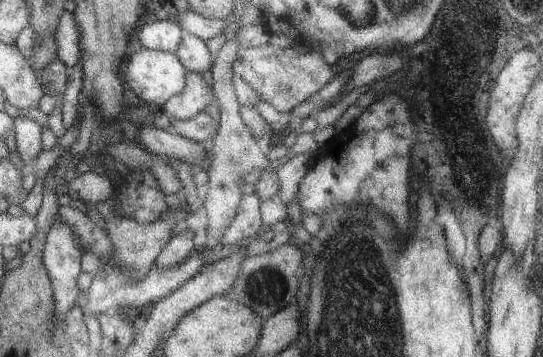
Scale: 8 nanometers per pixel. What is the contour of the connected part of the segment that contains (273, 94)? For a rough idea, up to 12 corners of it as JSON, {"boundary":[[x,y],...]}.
{"boundary":[[304,45],[240,47],[232,61],[282,115],[336,73]]}

